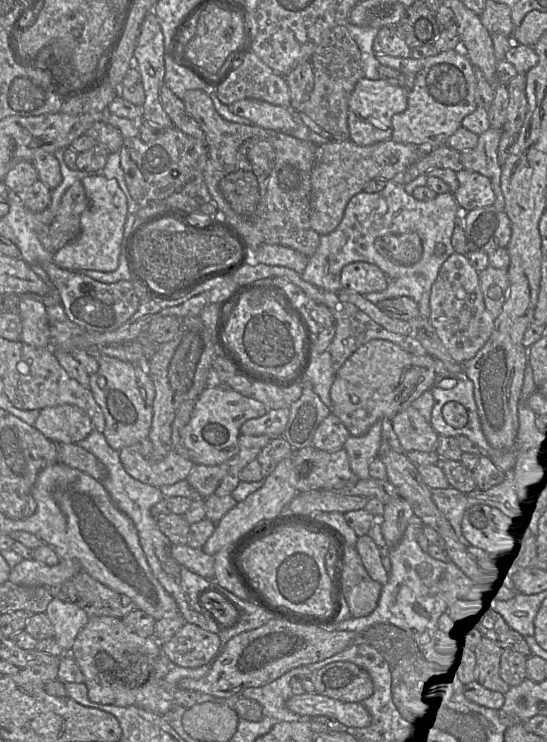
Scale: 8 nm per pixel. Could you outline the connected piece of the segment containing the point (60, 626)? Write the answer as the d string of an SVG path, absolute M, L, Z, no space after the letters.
M56 596L48 604L45 613L54 627L56 642L64 653L69 653L77 634L88 622L88 615L77 605Z

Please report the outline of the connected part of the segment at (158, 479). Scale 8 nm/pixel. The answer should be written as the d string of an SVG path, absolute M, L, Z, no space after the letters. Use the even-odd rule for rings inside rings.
M142 442L123 447L120 459L125 470L135 479L157 487L172 485L188 477L195 463L175 450L154 461L142 453Z

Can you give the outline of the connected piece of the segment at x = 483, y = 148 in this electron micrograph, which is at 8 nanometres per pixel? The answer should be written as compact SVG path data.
M489 128L478 137L475 148L460 151L460 163L466 170L478 172L491 181L495 194L494 206L505 210L505 200L501 189L502 166L498 160L498 144L502 129Z

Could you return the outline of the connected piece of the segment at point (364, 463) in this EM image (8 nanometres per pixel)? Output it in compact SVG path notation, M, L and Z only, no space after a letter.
M377 421L363 436L350 435L344 443L352 471L359 479L367 480L369 474L369 462L376 456L381 445L382 422Z

